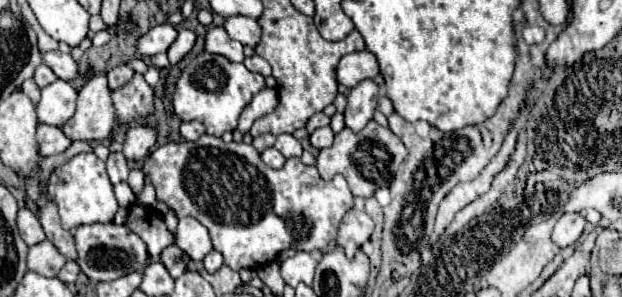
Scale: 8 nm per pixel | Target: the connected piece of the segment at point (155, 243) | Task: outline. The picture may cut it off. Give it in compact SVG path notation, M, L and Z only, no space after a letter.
M137 203L129 211L127 227L145 241L151 261L159 261L161 251L175 241L175 237L167 231L163 223L163 217L157 215L157 211L137 205Z

